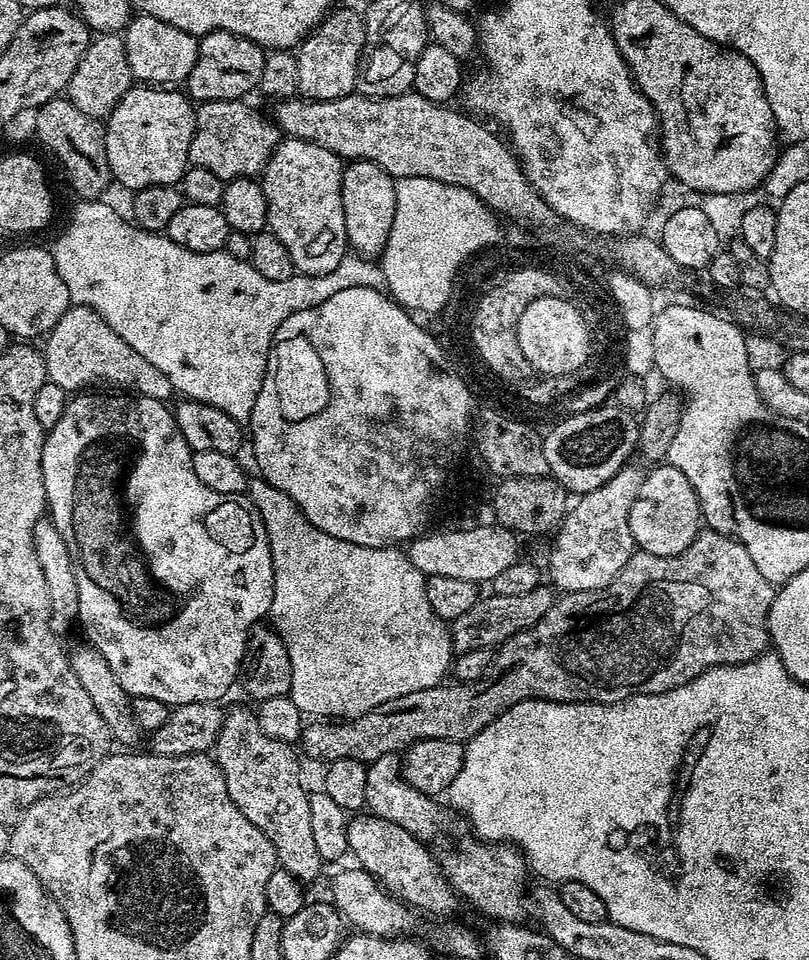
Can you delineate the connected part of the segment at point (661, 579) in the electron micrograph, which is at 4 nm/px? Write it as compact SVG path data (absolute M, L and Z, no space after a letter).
M701 530L696 533L694 542L686 550L682 550L676 556L655 556L649 552L636 550L632 553L625 568L617 575L609 585L593 592L569 592L561 595L556 605L542 617L534 626L522 630L511 636L506 643L500 645L495 653L488 672L481 680L471 682L441 682L426 690L414 690L414 694L402 694L390 702L386 702L377 708L371 708L360 716L353 716L343 722L308 722L303 725L303 732L300 735L298 744L303 755L310 759L322 761L337 760L338 758L354 758L371 762L382 758L386 754L395 752L403 753L414 742L426 738L450 738L467 742L472 740L486 726L490 726L506 710L518 706L518 702L527 700L553 700L559 704L618 704L632 699L634 696L645 696L646 694L662 694L666 690L674 690L702 674L708 668L717 668L723 664L745 664L756 660L759 656L769 651L770 641L768 639L768 615L772 600L777 594L777 589L758 571L754 566L754 558L746 550L746 546L739 544L733 536L727 536L721 532Z

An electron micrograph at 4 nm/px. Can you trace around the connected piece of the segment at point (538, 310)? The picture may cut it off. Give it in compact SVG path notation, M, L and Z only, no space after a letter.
M571 299L535 300L522 310L516 323L518 346L522 346L533 373L571 377L576 374L578 361L584 360L584 331L588 327L581 309Z

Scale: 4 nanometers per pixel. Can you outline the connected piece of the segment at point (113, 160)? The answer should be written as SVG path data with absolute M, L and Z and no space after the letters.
M134 86L120 99L118 106L114 106L112 113L106 117L106 127L104 129L104 137L106 138L106 158L110 162L110 170L112 171L112 179L118 185L124 188L132 188L131 190L139 190L146 186L158 186L159 184L175 184L179 185L184 172L190 166L188 155L190 154L190 142L194 138L194 126L196 125L196 108L193 101L189 99L183 91L169 90L164 86Z

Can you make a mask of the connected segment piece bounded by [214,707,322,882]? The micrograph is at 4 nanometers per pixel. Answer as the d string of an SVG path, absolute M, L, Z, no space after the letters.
M229 707L224 717L222 730L216 739L214 759L220 765L222 774L226 778L226 790L234 806L238 806L238 810L242 810L242 814L246 814L246 818L254 822L254 826L258 826L258 830L262 830L266 838L270 838L276 851L277 865L285 868L290 874L294 874L294 878L298 878L301 882L309 882L308 880L314 879L319 874L322 859L314 844L313 831L310 826L309 793L304 791L302 782L299 781L300 760L298 752L296 756L295 751L297 752L297 749L291 743L268 737L259 725L255 711L247 712L244 708L231 709Z

